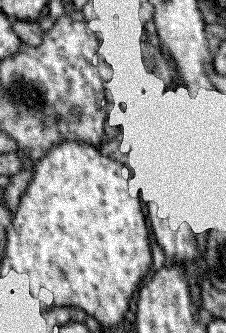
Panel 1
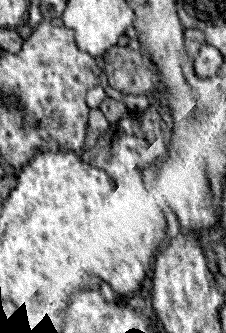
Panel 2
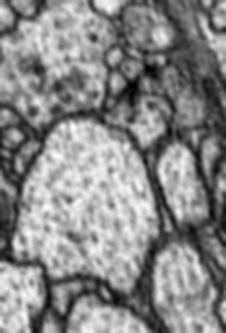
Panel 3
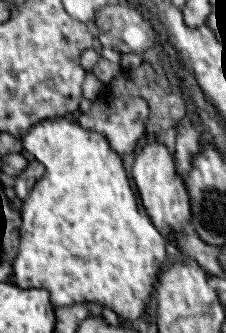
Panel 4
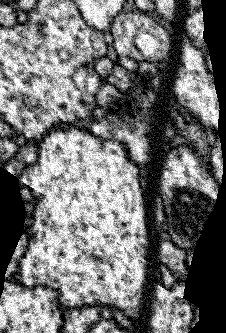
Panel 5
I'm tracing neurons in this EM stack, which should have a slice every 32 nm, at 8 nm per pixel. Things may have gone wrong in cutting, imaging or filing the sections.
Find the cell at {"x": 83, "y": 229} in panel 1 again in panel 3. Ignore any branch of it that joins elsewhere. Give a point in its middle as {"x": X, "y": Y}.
{"x": 87, "y": 208}

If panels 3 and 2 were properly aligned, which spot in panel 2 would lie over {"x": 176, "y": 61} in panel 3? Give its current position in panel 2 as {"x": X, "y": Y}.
{"x": 158, "y": 106}

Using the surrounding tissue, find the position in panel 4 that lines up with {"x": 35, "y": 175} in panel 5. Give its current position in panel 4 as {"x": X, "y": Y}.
{"x": 46, "y": 190}

